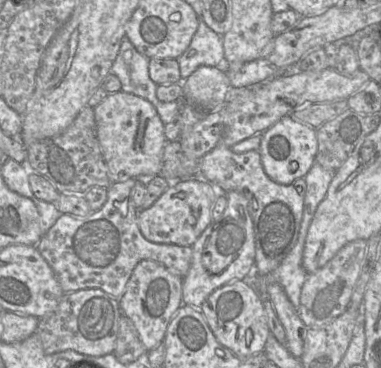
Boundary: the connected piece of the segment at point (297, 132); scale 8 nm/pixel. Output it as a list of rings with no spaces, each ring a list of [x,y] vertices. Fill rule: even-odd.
[[[287,115],[262,134],[258,151],[264,171],[271,180],[289,185],[296,179],[305,177],[315,163],[318,149],[316,129]]]

